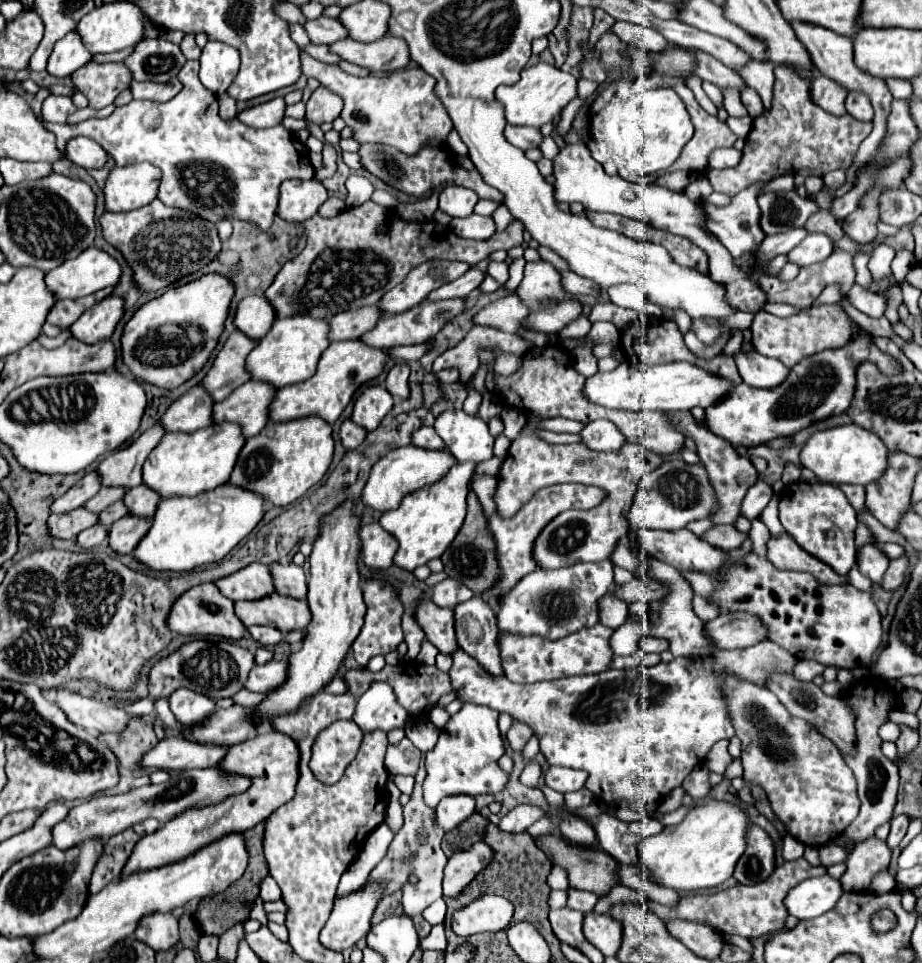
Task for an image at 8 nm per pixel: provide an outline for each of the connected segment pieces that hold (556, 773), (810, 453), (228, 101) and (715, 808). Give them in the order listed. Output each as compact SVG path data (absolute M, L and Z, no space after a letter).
M552 766L546 774L546 786L554 788L556 792L568 794L568 792L576 792L582 790L586 786L586 772L584 770L574 770L574 768L560 768L560 766Z
M840 424L828 430L814 432L800 450L800 464L812 470L820 482L832 484L862 484L878 480L886 470L888 448L876 434L862 430L856 424Z
M227 93L221 94L218 97L219 102L219 114L225 120L231 120L235 118L237 114L237 102Z
M706 800L702 806L692 808L678 826L668 826L640 844L640 864L648 874L648 882L682 894L718 888L732 876L746 848L748 822L748 814L730 802Z

